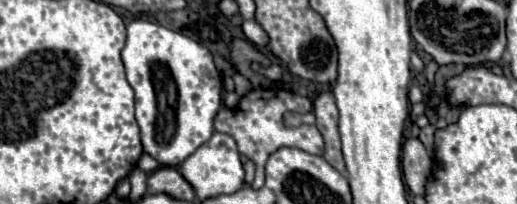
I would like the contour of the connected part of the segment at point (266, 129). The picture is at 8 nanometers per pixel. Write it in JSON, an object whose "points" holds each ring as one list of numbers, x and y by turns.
{"points":[[258,88,258,90,250,90,248,94,244,94,238,102,236,108,228,108,222,106,216,114,216,122,214,128,216,132,226,132,230,134,236,144,238,144,238,152,244,154,248,160,252,160,256,164,256,176,254,176,254,184,252,188,262,188,264,186,264,164,268,160,268,156,272,152,276,152,282,146,292,146,292,148,300,148,308,154,322,154,324,152,324,140,318,132,316,126,298,126,298,128,286,128,282,124,282,116,284,112,300,112,306,114,312,110,312,102,304,96,292,94,284,88]]}

